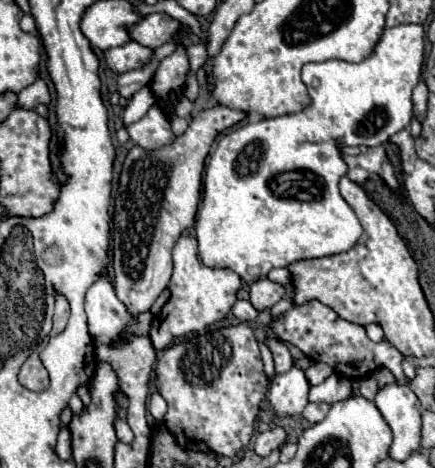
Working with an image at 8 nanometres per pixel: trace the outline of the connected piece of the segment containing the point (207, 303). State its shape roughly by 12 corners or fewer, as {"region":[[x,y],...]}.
{"region":[[195,236],[173,248],[171,298],[151,342],[199,332],[227,316],[241,280],[199,260]]}

